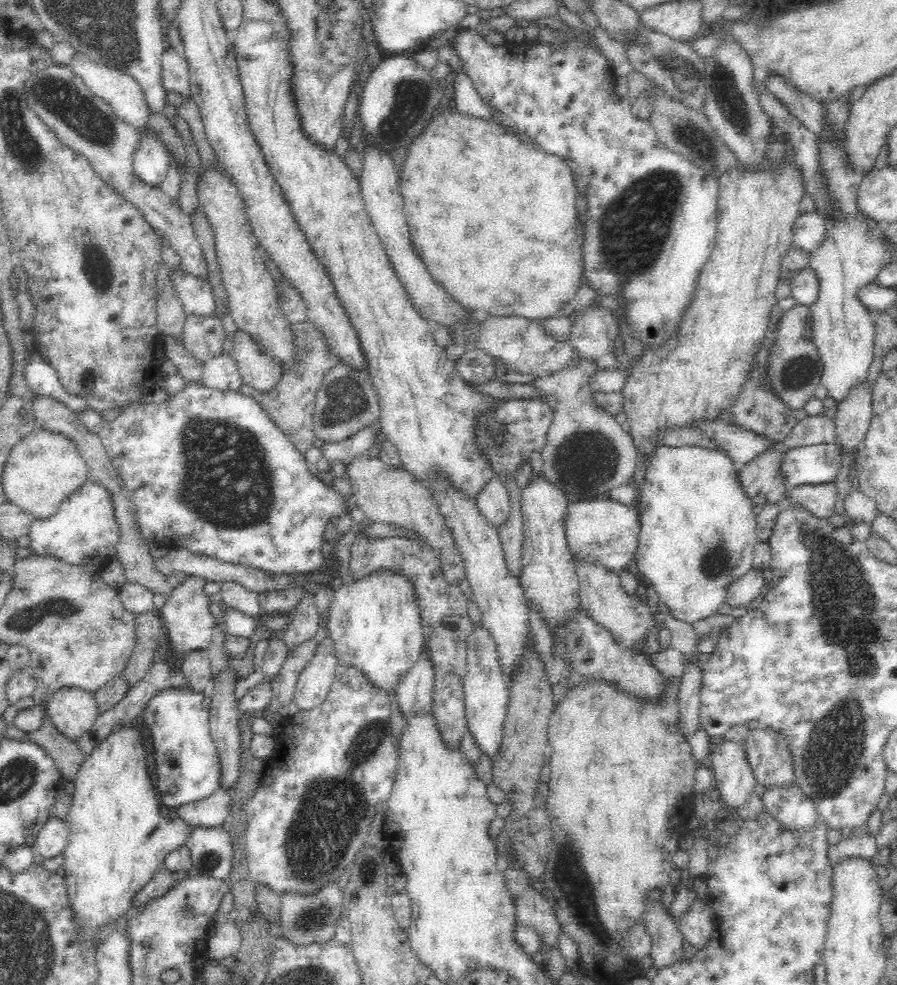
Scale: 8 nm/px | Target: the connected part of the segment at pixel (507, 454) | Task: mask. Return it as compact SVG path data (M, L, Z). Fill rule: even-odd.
M508 399L498 410L484 414L476 435L479 436L478 443L483 444L484 451L488 452L495 476L500 476L501 480L501 474L506 471L516 474L518 466L528 460L534 450L540 451L552 419L553 410L546 400Z

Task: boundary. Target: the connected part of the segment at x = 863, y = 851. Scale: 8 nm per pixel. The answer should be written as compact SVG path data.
M867 821L848 829L845 834L843 840L831 846L829 856L832 864L848 856L862 856L867 860L875 859L878 848L875 836L872 836L872 831L868 829Z

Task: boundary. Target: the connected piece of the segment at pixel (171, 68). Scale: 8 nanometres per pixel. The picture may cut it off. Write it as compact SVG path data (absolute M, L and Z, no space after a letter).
M172 46L165 49L161 58L160 80L166 92L176 92L183 100L191 96L189 83L189 66L184 56L172 50Z

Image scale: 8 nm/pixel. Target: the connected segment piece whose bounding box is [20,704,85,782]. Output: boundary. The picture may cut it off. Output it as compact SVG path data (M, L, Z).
M47 704L36 706L42 708L42 724L38 730L34 730L34 732L20 738L20 740L28 740L39 745L54 760L64 781L74 782L78 768L85 760L84 754L78 749L76 739L64 736L52 723L48 715Z

